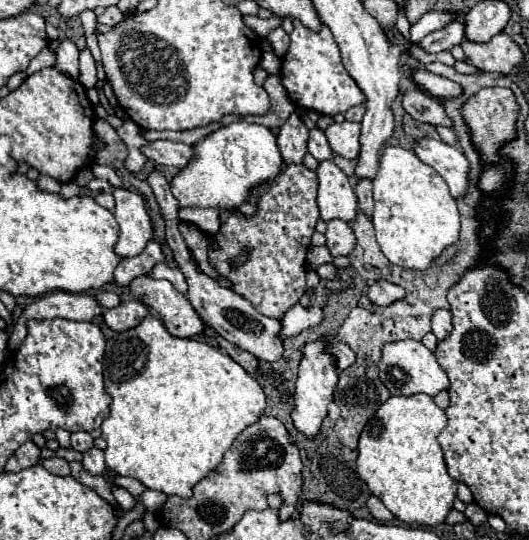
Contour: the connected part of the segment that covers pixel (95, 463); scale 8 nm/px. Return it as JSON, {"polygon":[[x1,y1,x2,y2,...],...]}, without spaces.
{"polygon":[[91,448,83,454,83,466,89,474,103,474,105,472,105,452,99,448]]}

